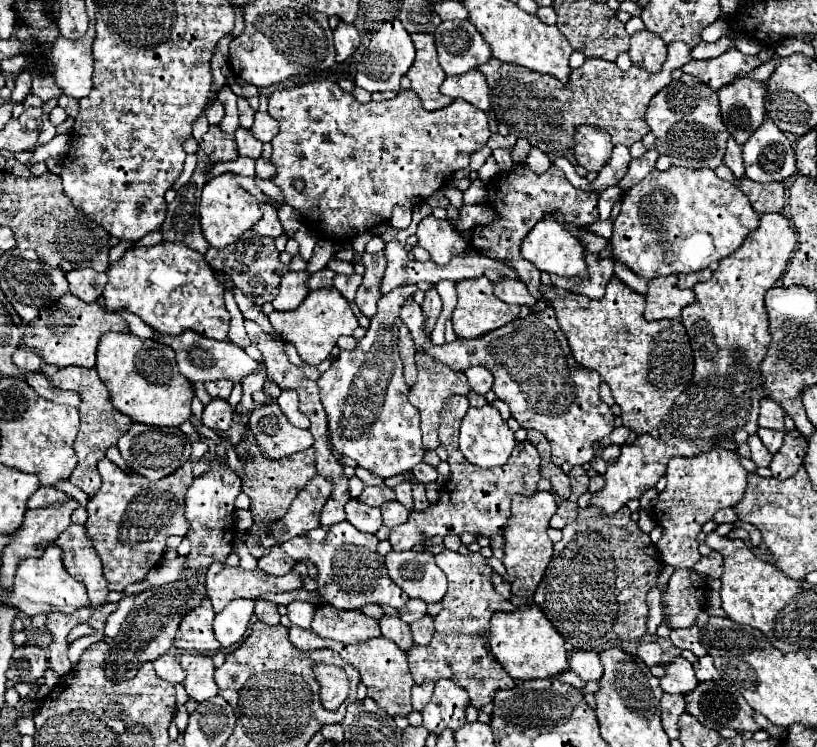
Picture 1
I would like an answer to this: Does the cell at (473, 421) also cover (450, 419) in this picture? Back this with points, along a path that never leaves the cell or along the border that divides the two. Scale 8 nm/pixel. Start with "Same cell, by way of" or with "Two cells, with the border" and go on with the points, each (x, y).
Two cells, with the border (470, 406), (467, 414), (462, 418), (460, 434), (458, 434), (459, 449), (470, 464), (483, 469), (504, 465), (509, 460), (516, 442)

